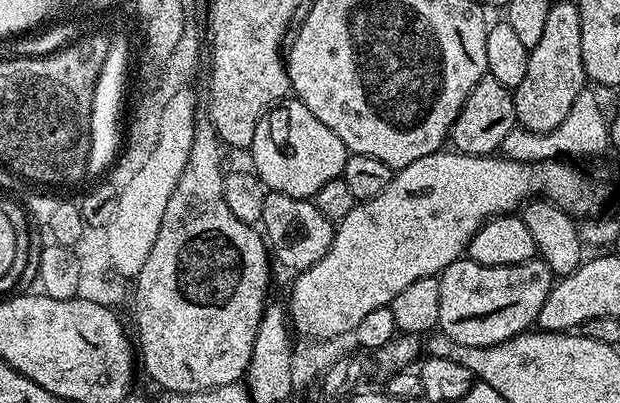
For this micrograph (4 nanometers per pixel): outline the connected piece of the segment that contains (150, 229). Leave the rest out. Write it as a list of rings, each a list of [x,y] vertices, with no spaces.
[[[187,92],[172,100],[164,112],[160,147],[148,160],[147,168],[132,180],[131,187],[117,195],[114,218],[105,227],[106,240],[102,243],[113,273],[135,278],[146,266],[154,238],[158,238],[158,226],[162,226],[162,214],[166,214],[166,202],[170,202],[170,194],[174,194],[174,186],[178,186],[178,178],[190,158],[191,142],[196,137],[196,114]]]

